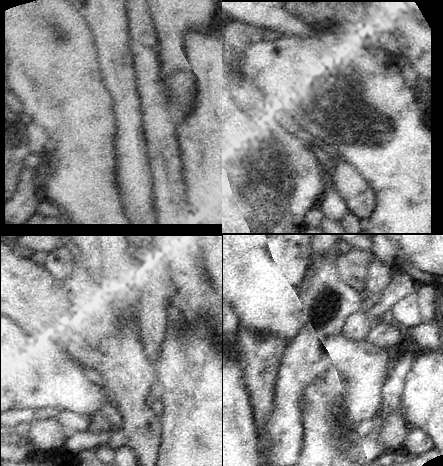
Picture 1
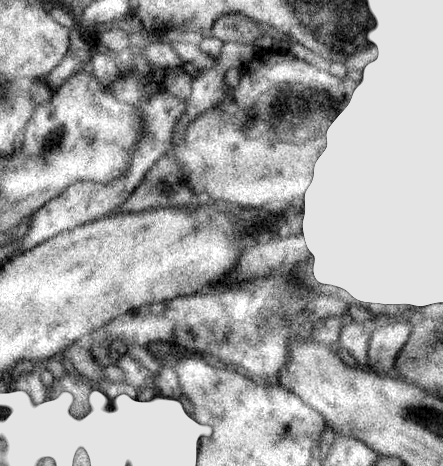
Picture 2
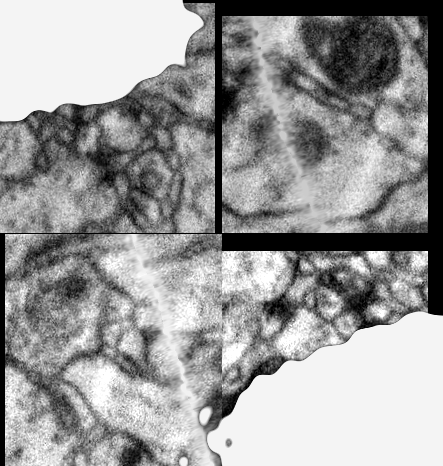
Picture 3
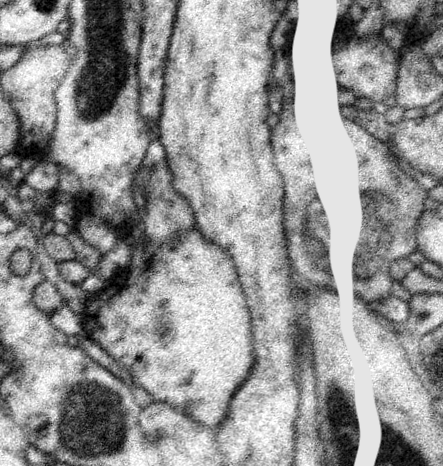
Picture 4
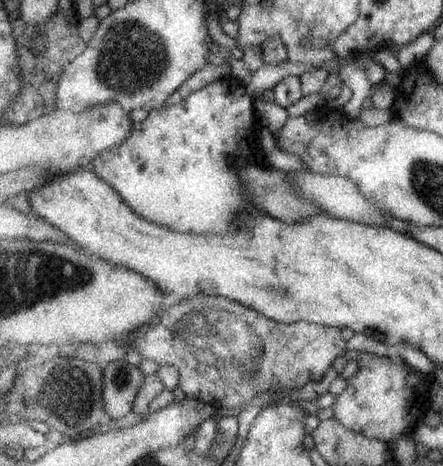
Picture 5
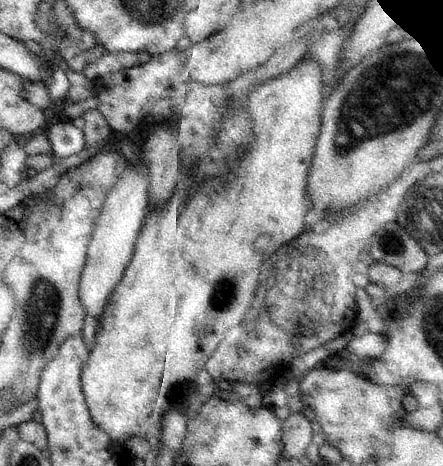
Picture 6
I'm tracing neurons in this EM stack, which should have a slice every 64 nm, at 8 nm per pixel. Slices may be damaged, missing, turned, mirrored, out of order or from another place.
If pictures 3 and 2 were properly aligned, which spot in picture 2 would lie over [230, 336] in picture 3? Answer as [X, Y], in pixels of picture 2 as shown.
[12, 107]

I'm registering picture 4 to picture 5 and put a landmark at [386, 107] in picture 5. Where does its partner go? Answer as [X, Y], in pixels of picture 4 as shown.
[54, 170]

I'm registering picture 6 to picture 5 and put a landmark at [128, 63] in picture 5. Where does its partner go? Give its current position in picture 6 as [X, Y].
[152, 0]

